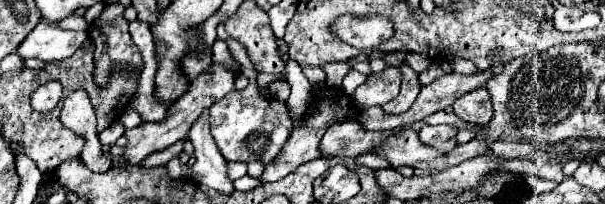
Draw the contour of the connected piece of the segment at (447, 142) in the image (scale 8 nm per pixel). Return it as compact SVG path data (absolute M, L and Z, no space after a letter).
M424 126L420 130L420 140L440 152L448 152L456 148L456 126Z

